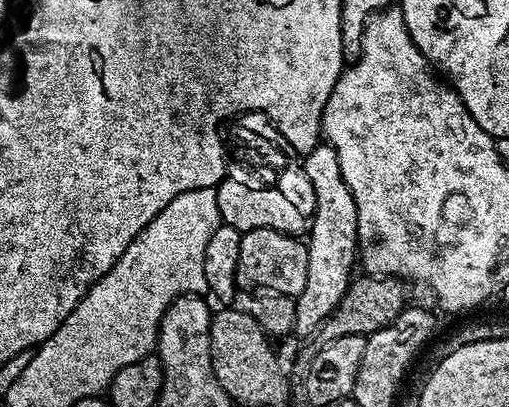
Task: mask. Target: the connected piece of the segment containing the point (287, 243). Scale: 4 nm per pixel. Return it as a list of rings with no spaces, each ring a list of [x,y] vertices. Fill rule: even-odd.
[[[267,228],[242,233],[240,258],[236,262],[237,287],[298,297],[304,290],[304,282],[308,282],[308,247],[300,241],[298,236]]]

